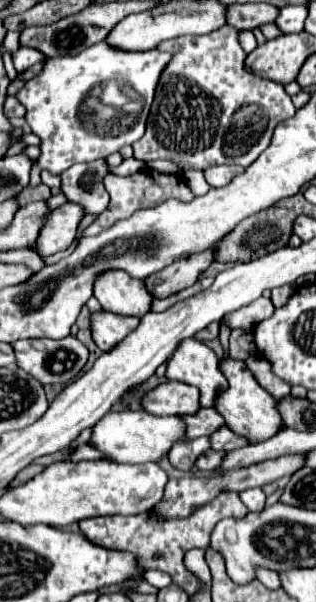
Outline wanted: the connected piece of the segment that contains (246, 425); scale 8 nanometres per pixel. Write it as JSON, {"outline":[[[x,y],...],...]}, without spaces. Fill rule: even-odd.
{"outline":[[[222,358],[220,360],[220,372],[226,376],[228,388],[226,388],[226,392],[220,394],[220,398],[216,398],[216,410],[224,416],[226,426],[232,428],[236,434],[250,438],[252,444],[268,440],[270,436],[274,436],[282,428],[282,418],[276,410],[276,398],[272,398],[256,382],[256,378],[252,376],[252,372],[246,368],[246,364],[242,360]]]}

